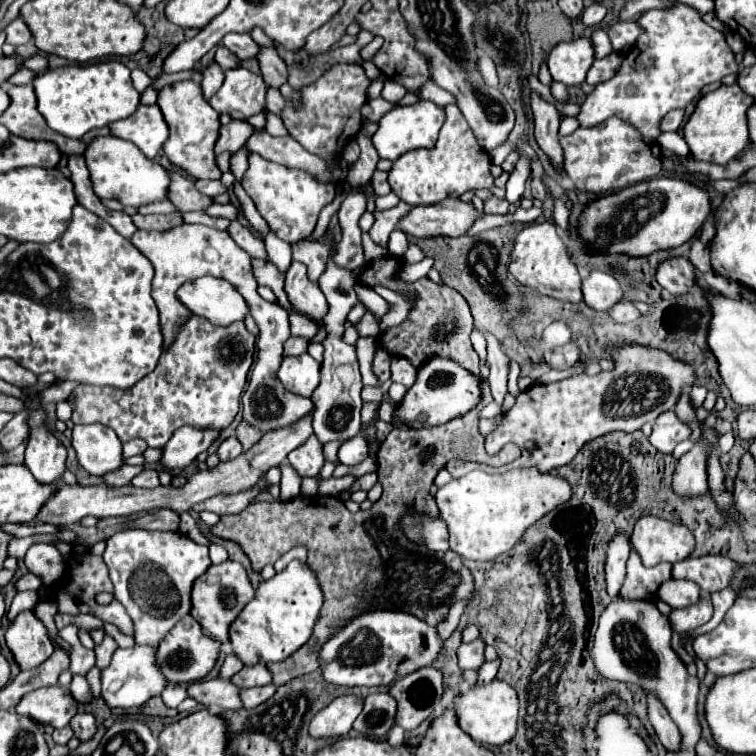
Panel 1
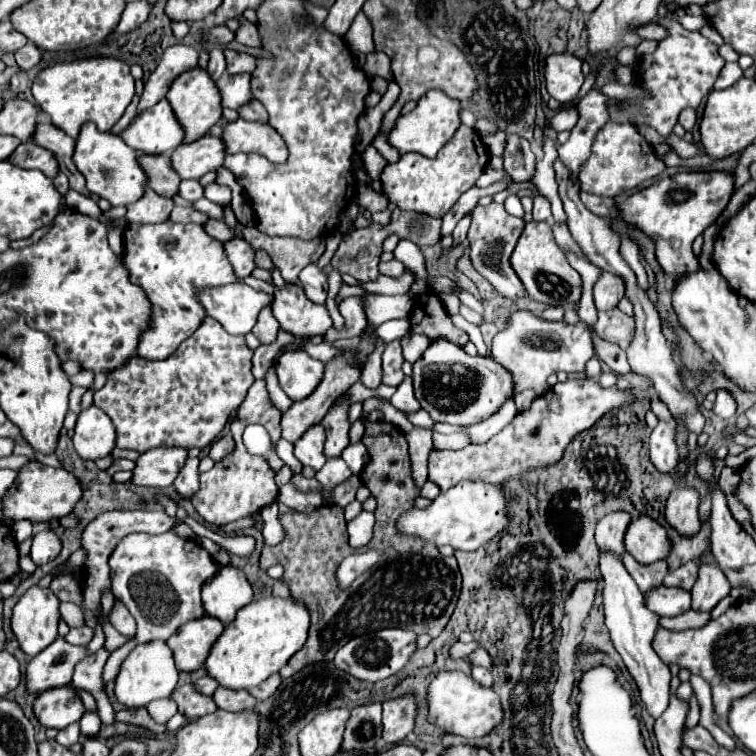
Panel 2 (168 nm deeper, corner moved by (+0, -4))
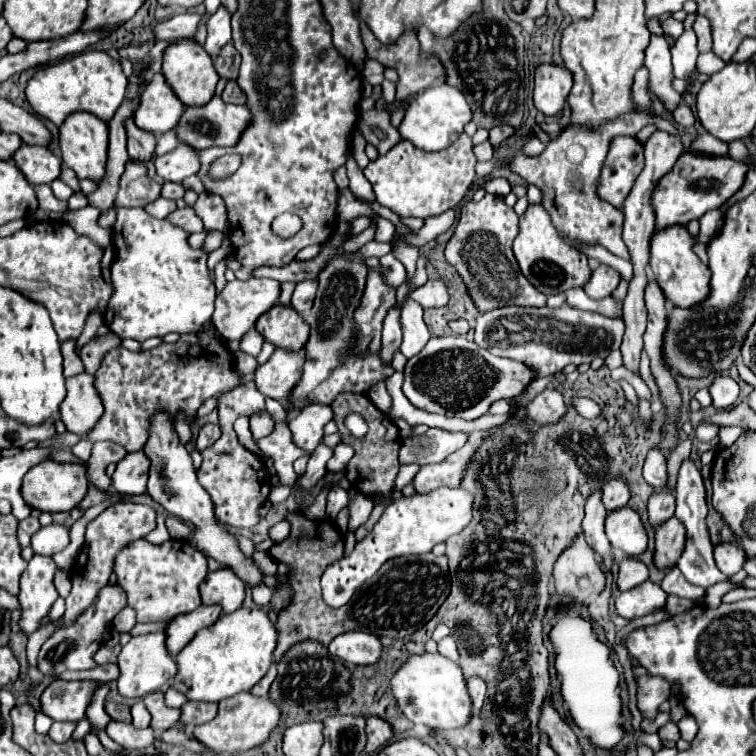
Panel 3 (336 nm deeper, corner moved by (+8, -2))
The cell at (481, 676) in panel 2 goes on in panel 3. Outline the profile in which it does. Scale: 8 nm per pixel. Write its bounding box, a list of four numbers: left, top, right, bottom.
[467,676,485,712]

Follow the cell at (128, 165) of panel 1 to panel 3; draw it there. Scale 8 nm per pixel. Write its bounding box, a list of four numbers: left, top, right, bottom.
[59,112,109,184]

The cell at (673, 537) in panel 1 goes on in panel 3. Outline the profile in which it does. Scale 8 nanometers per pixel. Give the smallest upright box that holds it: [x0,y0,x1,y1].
[605,508,647,556]

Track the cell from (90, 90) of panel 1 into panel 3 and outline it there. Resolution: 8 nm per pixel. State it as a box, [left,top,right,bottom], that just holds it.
[25,50,127,126]

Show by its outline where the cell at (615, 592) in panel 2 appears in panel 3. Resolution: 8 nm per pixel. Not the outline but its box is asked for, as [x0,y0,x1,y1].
[583,490,613,570]

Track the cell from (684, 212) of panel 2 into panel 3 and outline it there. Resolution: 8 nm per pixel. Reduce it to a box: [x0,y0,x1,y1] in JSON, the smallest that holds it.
[651,154,747,228]

